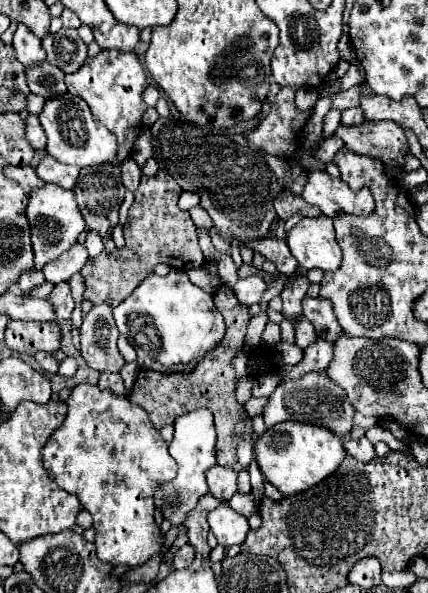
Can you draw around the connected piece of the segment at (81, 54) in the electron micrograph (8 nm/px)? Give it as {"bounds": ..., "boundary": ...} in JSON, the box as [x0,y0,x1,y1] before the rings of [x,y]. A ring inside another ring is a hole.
{"bounds":[42,30,88,72],"boundary":[[[58,30],[56,34],[48,34],[42,40],[42,48],[46,50],[46,60],[50,64],[60,66],[60,70],[76,72],[86,62],[88,46],[82,42],[76,30]]]}

